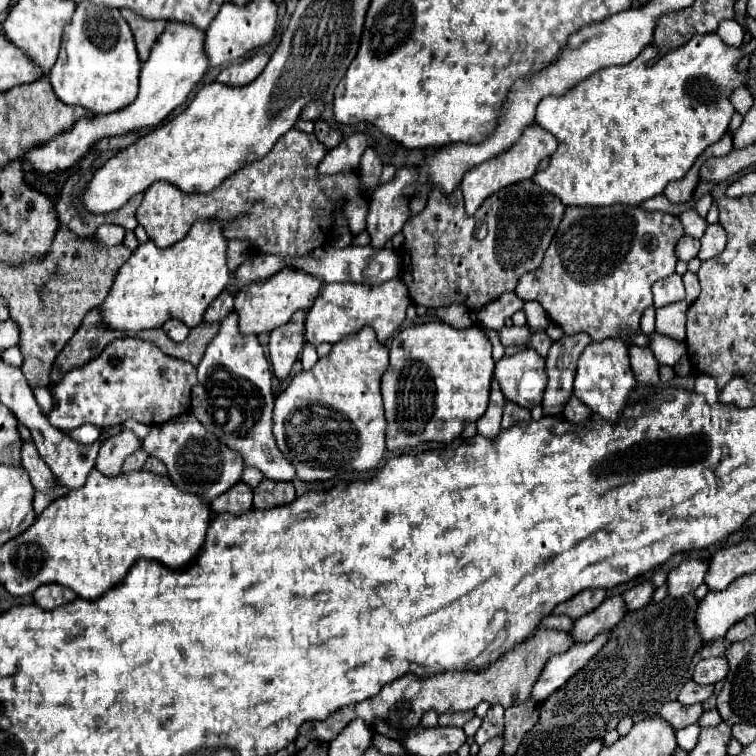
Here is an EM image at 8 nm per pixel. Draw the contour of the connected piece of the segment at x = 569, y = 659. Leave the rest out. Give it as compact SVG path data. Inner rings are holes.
M605 632L605 636L597 636L597 640L591 640L589 644L577 644L575 648L551 656L539 676L539 680L535 682L529 700L533 700L535 704L543 702L547 696L551 696L557 688L561 688L581 666L587 664L587 660L591 660L599 648L603 648L603 644L607 642L611 632Z

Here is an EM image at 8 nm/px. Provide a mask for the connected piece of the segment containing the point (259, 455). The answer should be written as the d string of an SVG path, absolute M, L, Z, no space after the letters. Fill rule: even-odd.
M233 312L221 322L219 334L209 342L197 366L197 380L191 392L191 412L195 418L229 450L239 452L245 466L259 468L271 480L293 480L295 468L283 458L273 436L275 398L271 392L269 362L255 336L241 336L237 332L237 316Z

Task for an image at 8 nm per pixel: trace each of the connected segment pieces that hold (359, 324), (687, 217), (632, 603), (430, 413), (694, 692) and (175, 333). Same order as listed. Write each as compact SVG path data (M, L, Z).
M393 278L381 286L365 286L365 284L325 284L313 304L313 308L307 312L305 320L305 338L313 346L321 342L335 344L347 334L353 334L361 330L365 324L369 324L379 342L385 342L395 334L395 330L405 320L405 310L411 304L409 292L405 288L405 282L401 278Z
M691 206L679 216L679 220L681 220L683 228L685 228L685 234L687 234L687 236L693 236L693 238L701 238L703 232L705 232L705 228L707 228L705 218L701 218L701 216L695 212L695 208L691 208Z
M651 582L637 584L637 586L633 586L631 590L623 592L625 610L627 610L627 612L633 612L633 610L643 608L643 606L651 600L651 594L653 594L653 586L651 586Z
M445 322L409 326L395 334L389 352L391 364L381 378L387 450L425 442L449 444L461 436L465 424L485 414L495 362L491 358L491 342L481 328L459 330Z
M689 680L689 682L681 688L677 700L679 700L681 704L685 704L685 706L691 706L691 704L695 704L695 702L705 702L711 694L713 694L713 686L701 686L701 684L697 684L695 680Z
M169 320L169 322L165 322L163 330L165 330L165 334L167 334L171 340L175 340L175 342L183 342L183 340L187 338L187 334L189 334L189 328L187 328L185 324L181 324L179 320Z

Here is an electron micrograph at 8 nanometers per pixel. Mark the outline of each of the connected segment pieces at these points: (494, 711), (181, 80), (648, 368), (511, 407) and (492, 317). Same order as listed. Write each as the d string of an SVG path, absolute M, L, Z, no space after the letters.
M499 704L491 706L491 710L487 712L487 716L483 718L481 728L479 728L477 734L475 734L475 742L477 742L479 746L485 744L485 742L491 740L491 738L497 738L497 736L503 734L503 728L505 728L505 724L503 724L503 712L505 712L505 710L503 710Z
M167 22L167 28L153 46L149 60L141 66L139 96L135 98L135 102L111 114L99 114L89 120L79 120L73 130L57 136L55 140L51 140L51 144L43 144L27 152L25 160L31 162L37 172L67 170L89 150L89 144L93 144L93 140L99 140L101 136L117 136L121 132L139 132L159 126L177 106L187 102L189 92L199 84L207 70L209 56L205 52L203 32L199 28L189 28L187 24Z
M633 346L629 348L629 358L631 358L631 370L641 384L657 384L659 374L657 374L657 360L649 348Z
M507 402L503 408L503 424L501 428L509 428L509 424L513 424L513 420L529 420L531 412L529 408L521 408L519 404Z
M505 292L505 296L499 296L493 304L487 304L481 314L479 312L471 314L471 318L483 322L485 328L499 332L505 326L505 320L509 320L521 308L523 308L523 300L515 292Z

